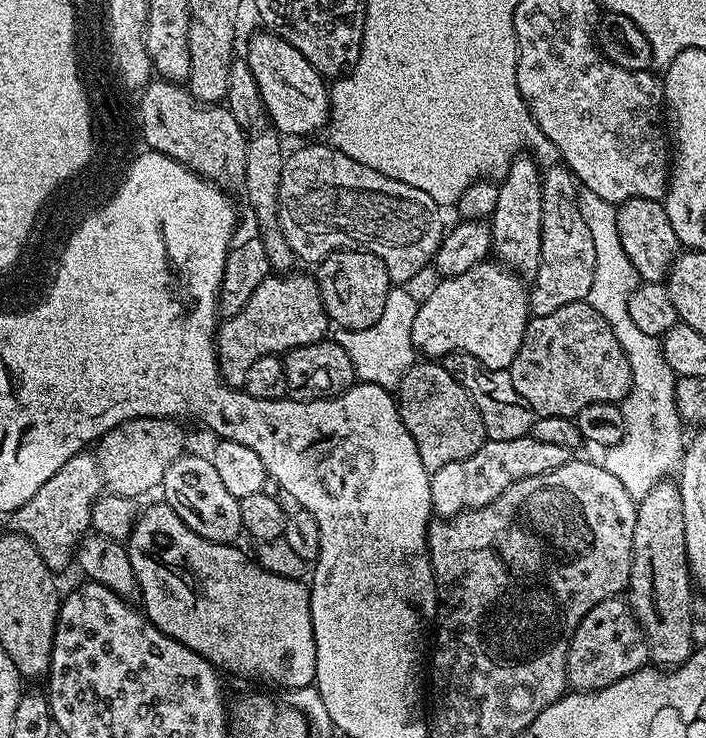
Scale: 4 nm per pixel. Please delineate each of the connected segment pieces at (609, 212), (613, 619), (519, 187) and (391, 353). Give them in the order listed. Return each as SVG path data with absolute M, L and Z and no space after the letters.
M584 190L578 196L582 218L594 238L594 286L590 286L587 303L606 318L614 338L622 346L630 362L632 389L620 404L620 413L624 419L624 436L616 447L603 453L602 463L626 490L632 499L639 502L656 483L665 479L679 465L680 453L686 443L686 436L680 433L682 421L676 409L676 373L670 370L666 358L660 352L660 340L655 336L642 334L630 318L628 303L638 287L638 277L634 262L624 249L620 237L620 227L616 221L616 208L610 202L598 198L598 194Z
M612 596L598 602L598 606L594 606L594 610L590 610L582 622L578 622L578 630L574 630L566 654L568 687L578 692L605 688L645 667L648 659L648 645L632 613L632 605L627 599Z
M527 159L513 160L503 173L498 184L498 206L494 206L490 223L495 259L505 268L511 268L515 275L531 282L536 279L542 258L542 168L535 159Z
M394 286L389 289L382 318L374 326L360 331L348 329L337 329L335 331L335 343L346 350L359 381L392 390L399 385L405 372L416 362L416 351L412 344L412 336L414 319L417 318L419 308L419 299L408 290L404 286Z

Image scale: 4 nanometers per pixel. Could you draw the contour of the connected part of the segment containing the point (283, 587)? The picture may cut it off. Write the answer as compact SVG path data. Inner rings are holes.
M163 502L152 504L145 512L143 509L137 515L128 534L126 551L130 558L132 572L136 576L138 596L144 599L142 611L155 628L162 630L164 636L182 642L182 646L194 650L194 654L206 658L218 670L223 670L225 673L227 673L226 671L233 672L234 675L241 676L244 680L257 680L260 684L273 684L276 688L288 688L287 690L307 688L315 681L316 647L314 646L314 630L310 618L310 598L308 597L308 588L299 579L288 579L271 573L270 570L266 570L258 564L255 559L250 558L249 553L247 556L246 553L239 552L232 544L215 544L194 534L194 530L190 530L190 526L186 526L186 522L182 522L182 518L178 518L178 514L174 514L172 507Z

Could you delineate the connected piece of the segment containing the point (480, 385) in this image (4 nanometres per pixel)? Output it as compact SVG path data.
M451 352L450 354L446 354L442 358L442 363L445 370L464 387L466 394L470 394L474 406L478 406L478 414L484 423L484 435L487 439L509 440L510 438L522 438L531 433L534 413L532 407L522 398L522 394L518 394L518 390L514 390L511 371L503 368L483 367L478 362L478 358L474 358L474 354L466 354L465 352Z

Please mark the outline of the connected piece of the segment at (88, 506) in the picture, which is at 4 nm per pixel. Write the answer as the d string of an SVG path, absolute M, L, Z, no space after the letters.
M88 450L74 454L74 458L70 458L70 462L66 462L66 466L54 474L54 478L39 488L38 494L34 494L30 502L11 513L11 531L19 532L31 540L48 569L54 574L60 574L67 564L73 563L76 545L84 539L92 526L92 503L104 491L102 470L95 455Z

